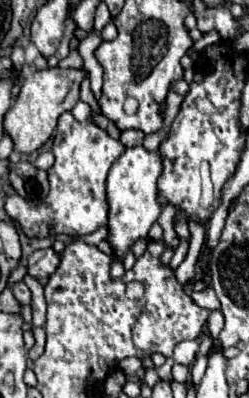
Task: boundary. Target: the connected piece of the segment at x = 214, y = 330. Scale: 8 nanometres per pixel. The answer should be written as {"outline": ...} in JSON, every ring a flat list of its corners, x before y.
{"outline":[[212,312,208,318,208,328,210,328,210,336,216,338,224,328,224,316,220,312]]}

